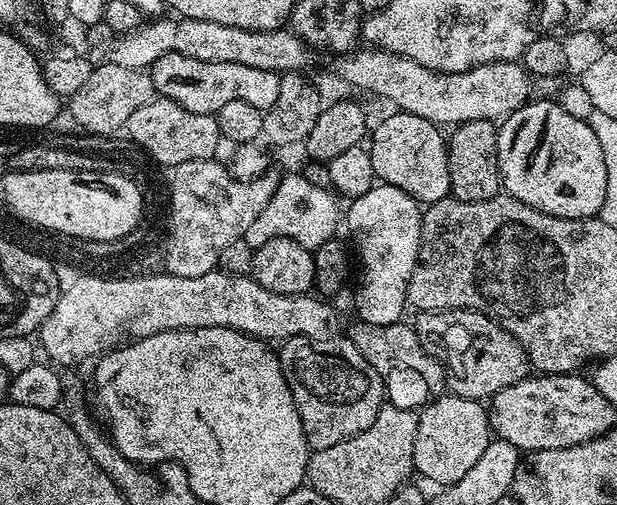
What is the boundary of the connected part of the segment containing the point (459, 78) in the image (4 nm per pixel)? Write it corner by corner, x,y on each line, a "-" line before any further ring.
372,47
358,48
334,61
337,61
333,65
334,71
347,84
375,93
390,101
400,112
419,115
438,127
456,127
475,119
497,123
531,97
530,74
526,73
524,65
515,61
496,61
458,73
440,73
386,49

